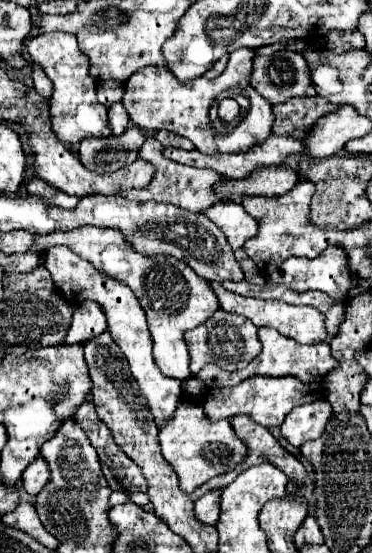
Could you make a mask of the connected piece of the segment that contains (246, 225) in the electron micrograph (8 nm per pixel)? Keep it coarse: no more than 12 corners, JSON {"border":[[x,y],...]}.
{"border":[[214,203],[204,215],[236,251],[258,233],[240,203]]}

